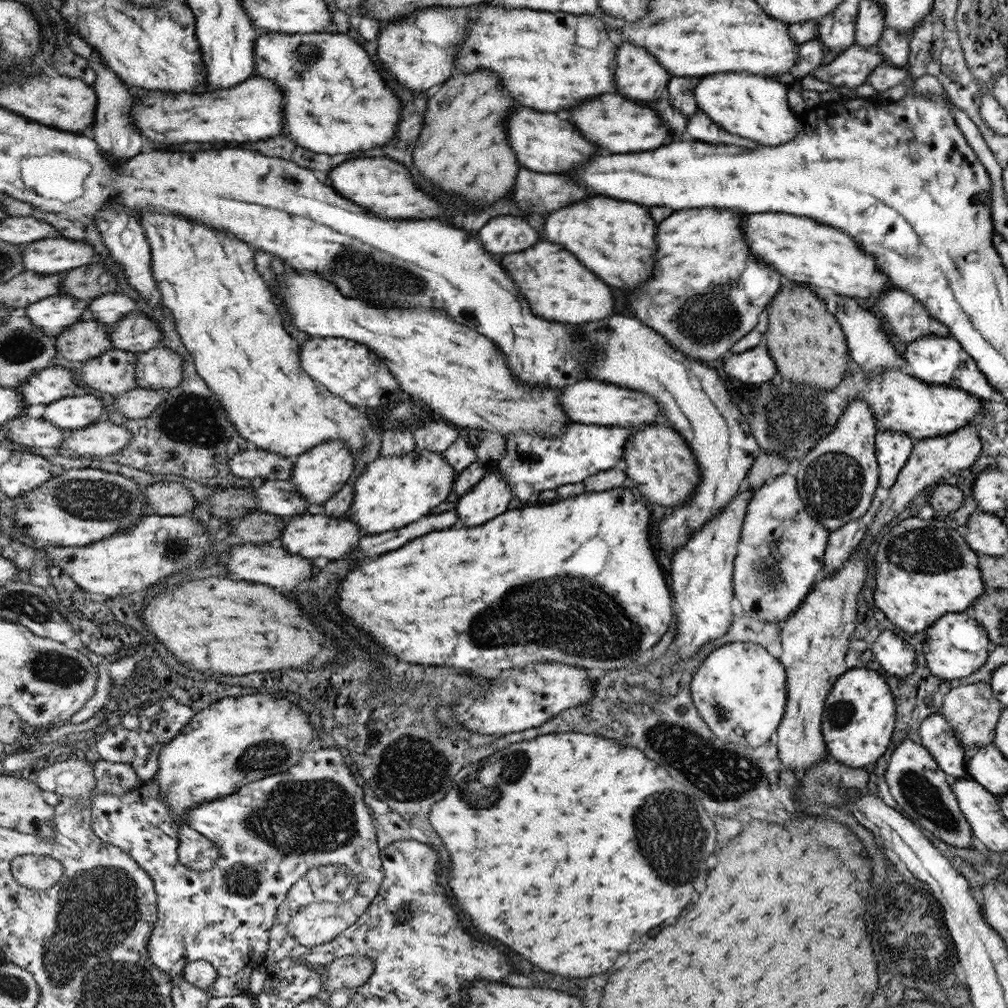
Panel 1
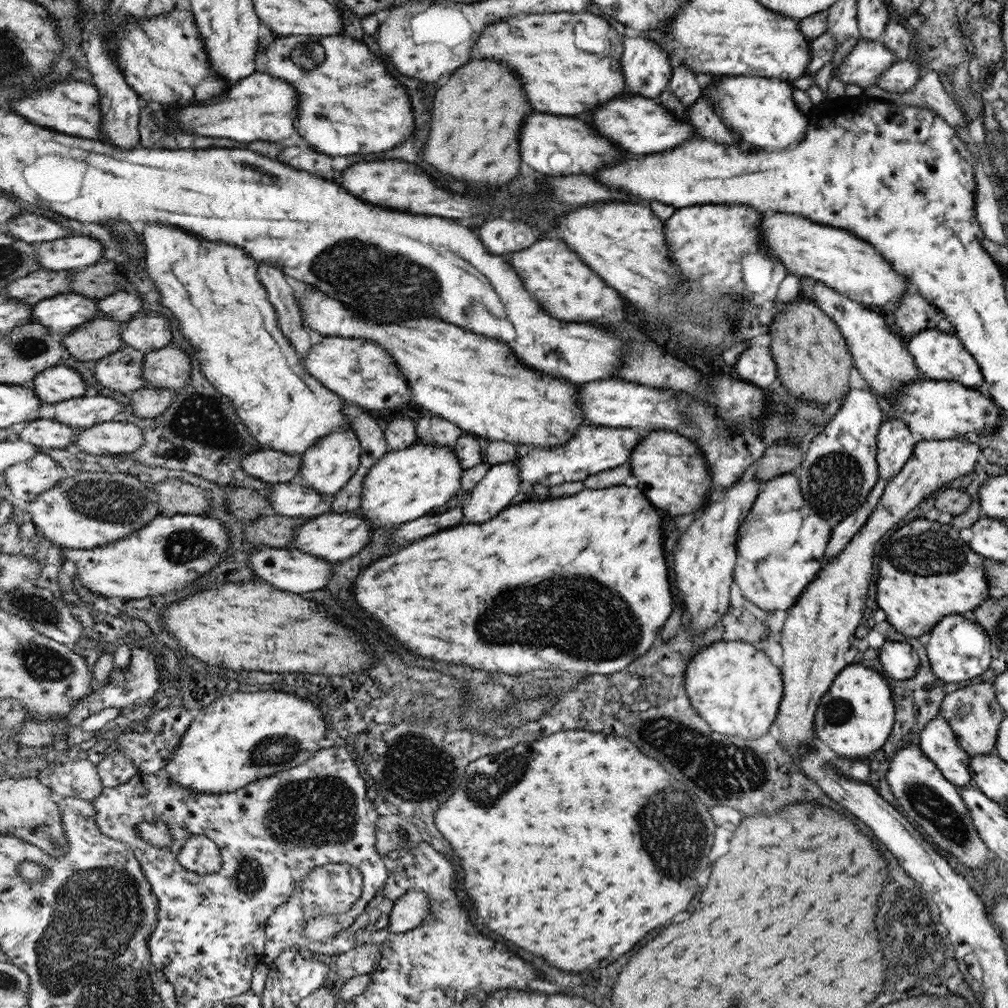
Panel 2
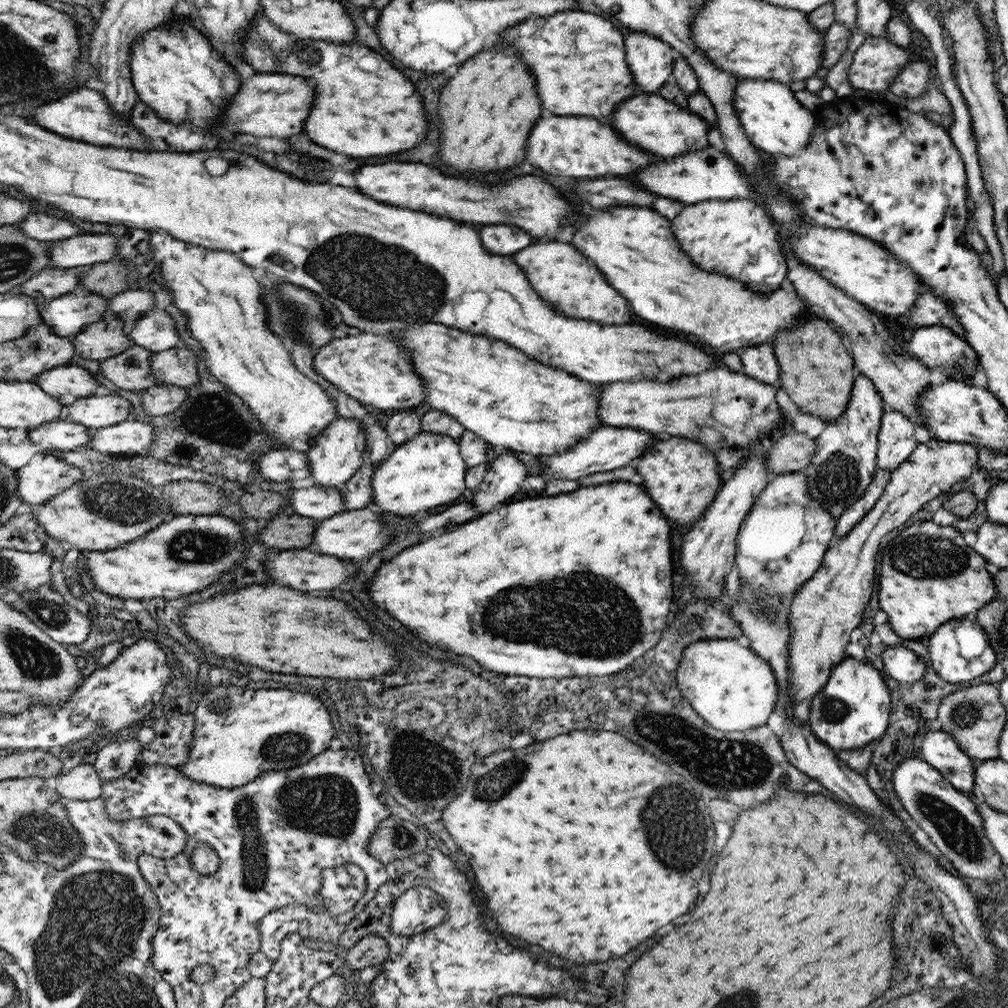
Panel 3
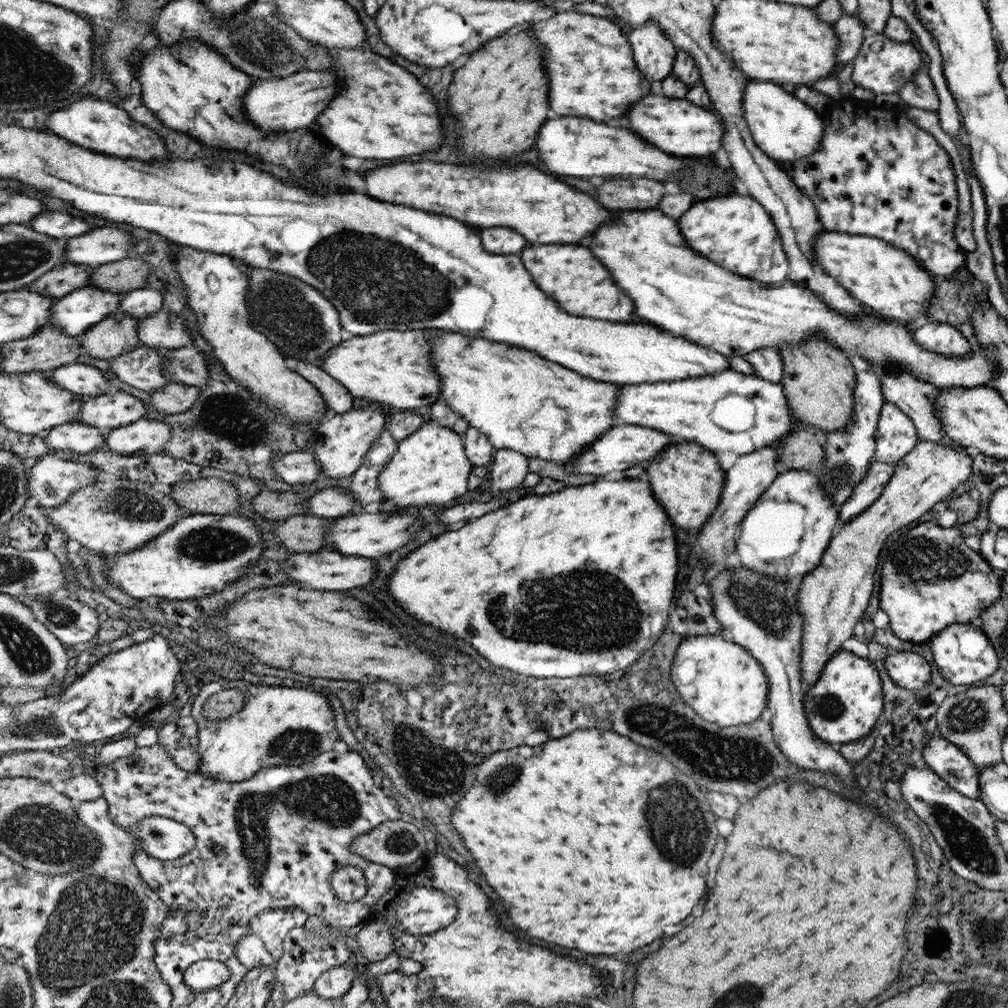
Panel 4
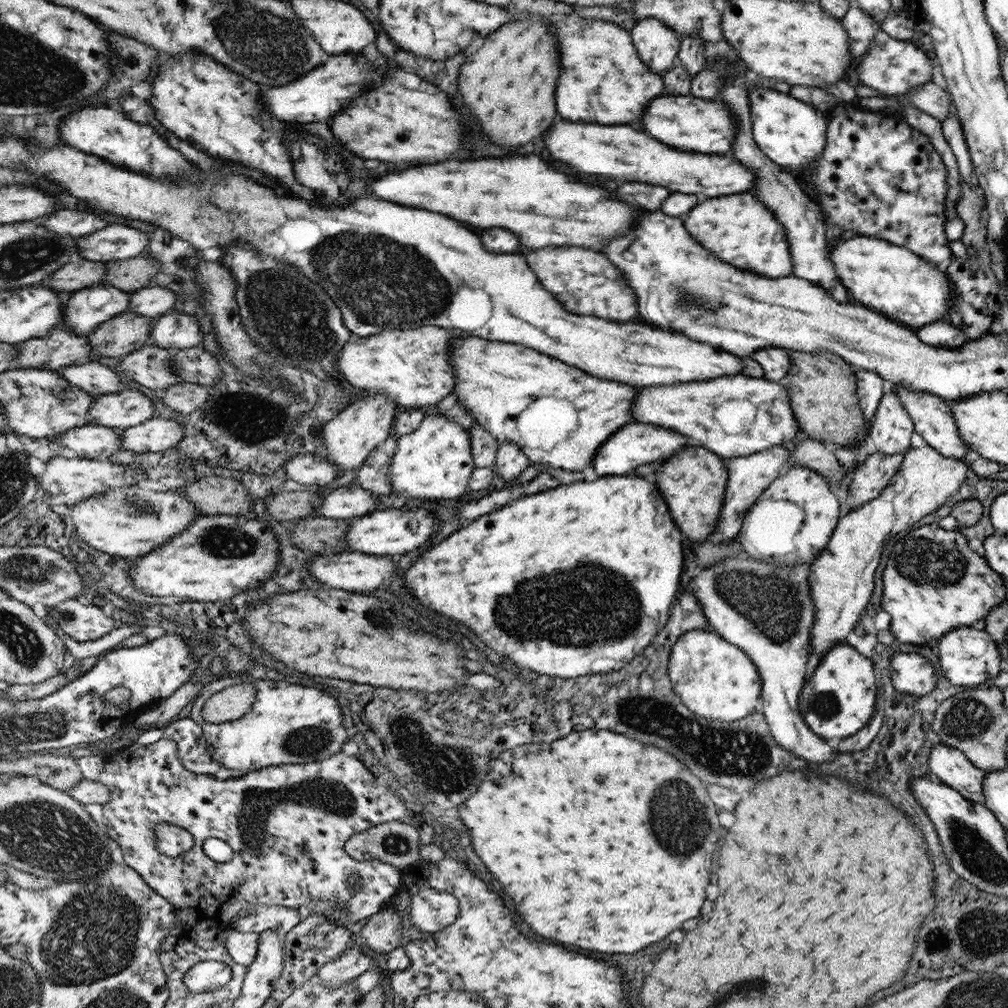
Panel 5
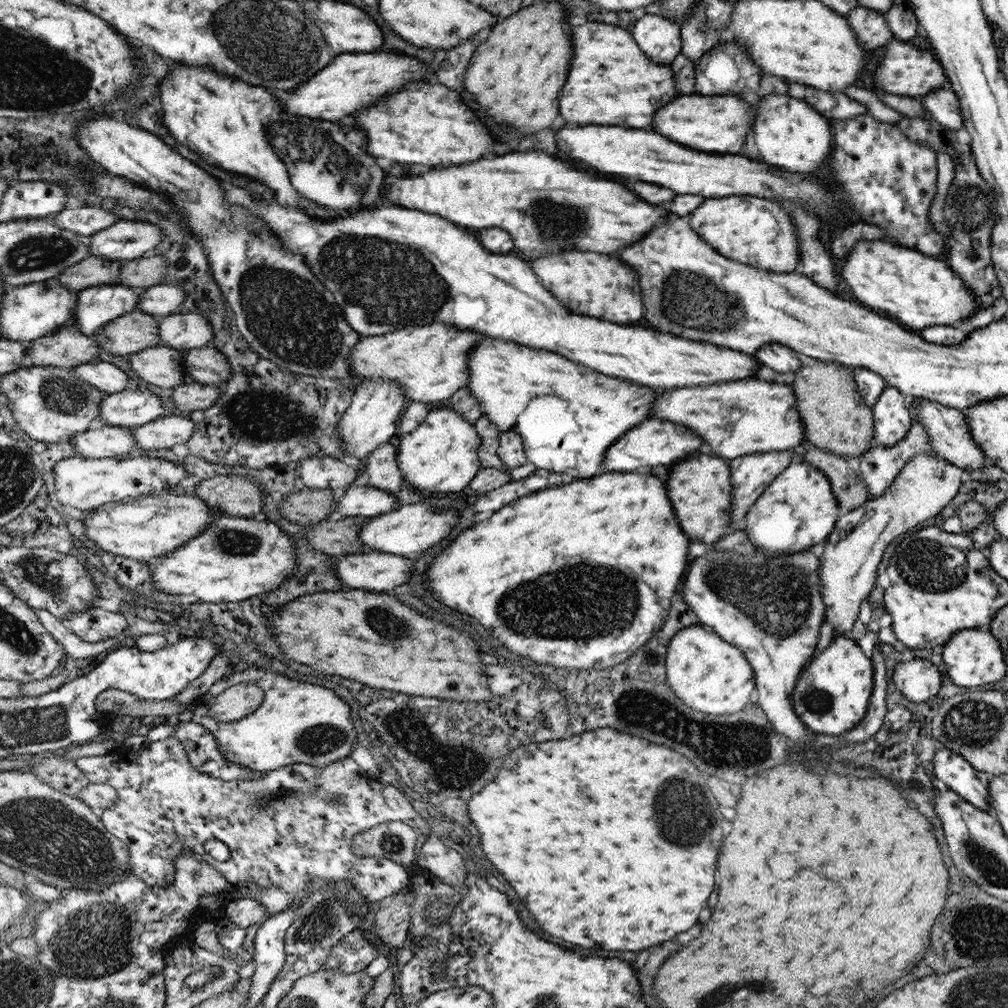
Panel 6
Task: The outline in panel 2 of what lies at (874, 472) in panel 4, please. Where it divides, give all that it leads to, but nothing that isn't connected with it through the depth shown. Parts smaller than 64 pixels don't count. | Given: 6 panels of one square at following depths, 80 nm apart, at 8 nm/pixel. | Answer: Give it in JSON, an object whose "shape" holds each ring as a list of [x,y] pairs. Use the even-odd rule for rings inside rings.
{"shape":[[[880,478],[877,486],[873,488],[870,496],[862,504],[860,510],[842,519],[833,528],[832,538],[829,540],[829,546],[825,550],[825,560],[834,560],[844,552],[845,548],[854,540],[854,536],[860,532],[861,528],[868,522],[870,516],[872,516],[877,508],[877,504],[881,502],[881,496],[884,494],[887,486],[888,482],[884,482]]]}

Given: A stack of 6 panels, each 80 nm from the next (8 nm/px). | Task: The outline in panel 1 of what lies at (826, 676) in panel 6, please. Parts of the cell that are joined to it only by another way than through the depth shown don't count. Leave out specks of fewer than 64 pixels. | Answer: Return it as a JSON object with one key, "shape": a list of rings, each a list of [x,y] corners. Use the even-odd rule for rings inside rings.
{"shape":[[[864,666],[852,668],[837,680],[825,700],[821,729],[827,752],[844,766],[866,770],[886,752],[894,722],[896,704],[885,677]]]}

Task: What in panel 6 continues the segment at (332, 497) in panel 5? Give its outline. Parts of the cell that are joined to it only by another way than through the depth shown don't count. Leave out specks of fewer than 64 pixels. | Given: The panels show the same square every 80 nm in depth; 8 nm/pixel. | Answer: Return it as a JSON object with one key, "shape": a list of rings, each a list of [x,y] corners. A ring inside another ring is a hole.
{"shape":[[[351,485],[342,498],[335,501],[333,512],[339,518],[380,516],[396,509],[399,506],[396,501],[396,495],[385,490]]]}

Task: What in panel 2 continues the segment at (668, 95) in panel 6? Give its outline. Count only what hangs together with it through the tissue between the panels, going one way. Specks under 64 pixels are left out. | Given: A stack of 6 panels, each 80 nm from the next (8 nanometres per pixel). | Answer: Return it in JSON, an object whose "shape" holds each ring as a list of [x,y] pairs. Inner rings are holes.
{"shape":[[[552,12],[550,14],[519,14],[489,24],[478,39],[478,58],[494,58],[508,64],[522,84],[534,110],[562,116],[576,116],[582,112],[592,112],[600,104],[624,94],[626,81],[621,65],[624,44],[621,35],[608,23],[607,17],[584,12]]]}

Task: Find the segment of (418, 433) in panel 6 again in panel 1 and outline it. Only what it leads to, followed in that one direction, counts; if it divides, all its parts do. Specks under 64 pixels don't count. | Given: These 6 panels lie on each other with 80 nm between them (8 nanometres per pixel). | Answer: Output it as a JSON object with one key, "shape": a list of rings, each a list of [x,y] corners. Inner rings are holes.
{"shape":[[[412,450],[408,452],[408,454],[403,454],[400,456],[389,456],[384,457],[380,456],[376,460],[373,460],[367,467],[366,470],[360,475],[360,477],[357,478],[354,482],[354,499],[352,506],[350,507],[350,510],[346,517],[350,519],[351,521],[354,521],[355,523],[358,523],[362,528],[362,533],[364,535],[375,535],[378,534],[378,532],[386,532],[386,530],[394,530],[402,528],[402,526],[406,526],[407,524],[416,523],[418,520],[420,520],[422,517],[425,517],[426,515],[430,515],[430,510],[432,508],[436,508],[440,502],[444,502],[447,499],[453,498],[453,487],[452,484],[454,484],[454,480],[456,479],[457,473],[455,471],[455,468],[447,461],[447,458],[442,453],[437,452],[428,452],[424,451],[422,453],[419,453],[416,450]]]}

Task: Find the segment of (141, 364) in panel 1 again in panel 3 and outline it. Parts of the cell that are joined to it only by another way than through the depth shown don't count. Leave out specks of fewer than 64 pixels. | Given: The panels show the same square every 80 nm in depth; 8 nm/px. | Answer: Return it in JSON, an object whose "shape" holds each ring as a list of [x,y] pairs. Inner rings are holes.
{"shape":[[[176,346],[153,354],[150,360],[152,378],[158,385],[194,388],[198,384],[199,360],[184,346]]]}

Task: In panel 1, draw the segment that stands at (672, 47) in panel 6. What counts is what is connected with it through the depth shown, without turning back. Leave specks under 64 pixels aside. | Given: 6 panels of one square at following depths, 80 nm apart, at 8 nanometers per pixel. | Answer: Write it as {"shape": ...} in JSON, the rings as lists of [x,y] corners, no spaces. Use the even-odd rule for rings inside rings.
{"shape":[[[620,43],[618,59],[618,92],[630,100],[654,106],[669,88],[672,78],[667,68],[640,45]]]}

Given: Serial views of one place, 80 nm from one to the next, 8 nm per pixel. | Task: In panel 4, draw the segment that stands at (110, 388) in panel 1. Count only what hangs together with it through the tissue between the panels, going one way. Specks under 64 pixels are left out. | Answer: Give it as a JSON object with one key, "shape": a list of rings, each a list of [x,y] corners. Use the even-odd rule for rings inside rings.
{"shape":[[[139,346],[114,358],[109,364],[110,370],[121,382],[142,391],[154,392],[167,384],[162,374],[162,353]]]}

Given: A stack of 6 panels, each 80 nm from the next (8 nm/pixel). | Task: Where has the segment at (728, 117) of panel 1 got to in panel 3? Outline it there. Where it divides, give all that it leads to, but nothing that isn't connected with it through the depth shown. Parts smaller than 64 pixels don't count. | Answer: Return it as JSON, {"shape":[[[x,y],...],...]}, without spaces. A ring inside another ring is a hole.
{"shape":[[[741,79],[735,90],[733,105],[746,124],[747,136],[758,144],[758,150],[770,154],[792,156],[804,151],[814,135],[814,110],[808,110],[796,97],[788,83],[766,79]]]}

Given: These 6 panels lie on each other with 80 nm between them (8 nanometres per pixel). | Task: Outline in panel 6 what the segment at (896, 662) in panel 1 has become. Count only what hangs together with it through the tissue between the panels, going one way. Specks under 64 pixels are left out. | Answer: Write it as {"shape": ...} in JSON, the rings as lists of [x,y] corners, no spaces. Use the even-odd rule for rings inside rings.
{"shape":[[[924,658],[902,661],[893,674],[898,690],[914,702],[932,700],[942,688],[942,675],[939,668]]]}

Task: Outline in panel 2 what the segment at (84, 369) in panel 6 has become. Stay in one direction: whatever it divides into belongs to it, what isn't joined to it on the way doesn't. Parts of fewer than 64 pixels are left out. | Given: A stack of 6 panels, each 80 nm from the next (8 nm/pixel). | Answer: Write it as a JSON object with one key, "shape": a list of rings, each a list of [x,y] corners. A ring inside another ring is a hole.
{"shape":[[[64,364],[42,372],[34,381],[34,391],[52,404],[84,396],[87,386],[78,370]]]}

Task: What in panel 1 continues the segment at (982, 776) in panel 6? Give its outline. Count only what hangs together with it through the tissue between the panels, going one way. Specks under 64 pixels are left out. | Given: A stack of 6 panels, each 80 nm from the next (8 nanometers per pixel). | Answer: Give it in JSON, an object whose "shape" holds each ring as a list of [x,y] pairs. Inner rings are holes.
{"shape":[[[936,712],[930,714],[920,726],[920,742],[929,749],[950,780],[969,777],[966,749],[945,717]]]}

